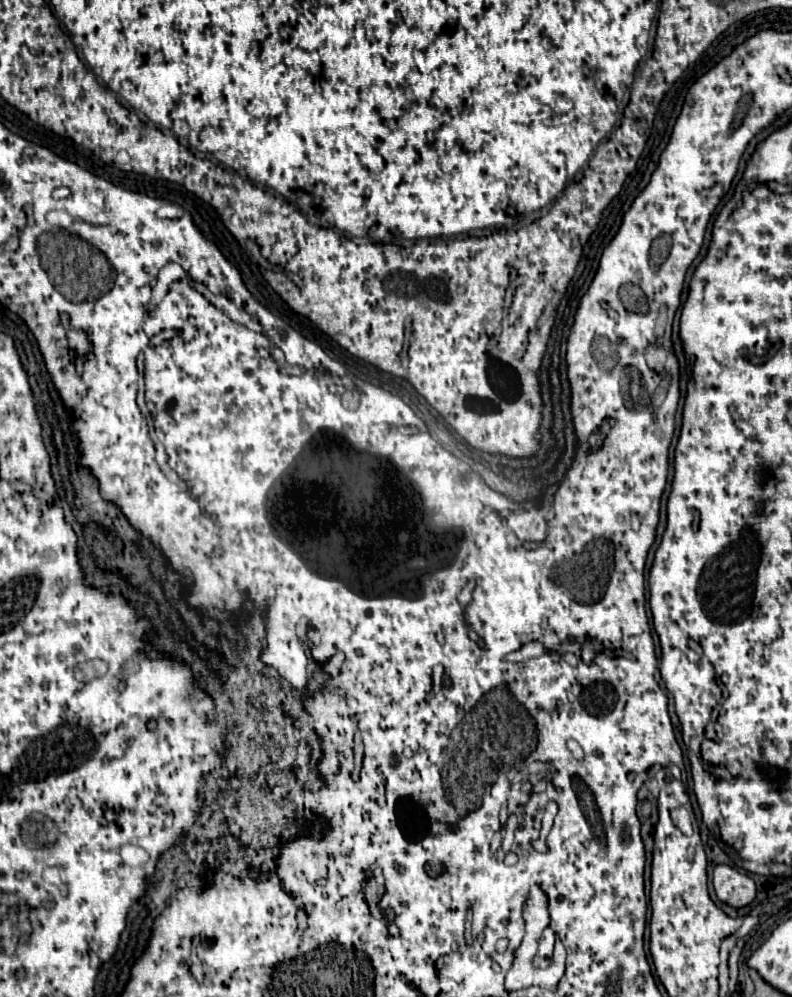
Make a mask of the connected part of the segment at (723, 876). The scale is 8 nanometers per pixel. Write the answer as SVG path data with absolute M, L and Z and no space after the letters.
M724 864L714 868L712 884L714 884L714 892L718 900L732 908L744 908L756 898L754 880Z

